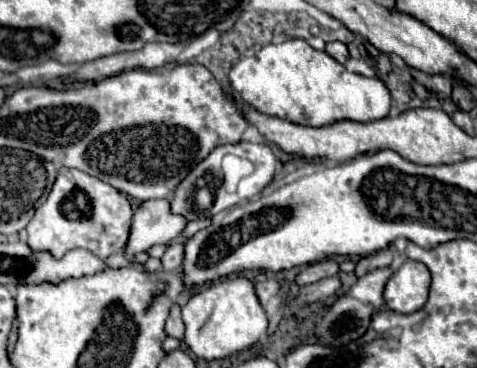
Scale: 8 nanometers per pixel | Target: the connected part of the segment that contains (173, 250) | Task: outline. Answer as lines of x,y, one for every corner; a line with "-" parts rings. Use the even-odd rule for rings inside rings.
175,240
167,246
163,258
161,258
161,264
165,270
177,270
183,262
183,242
181,240

